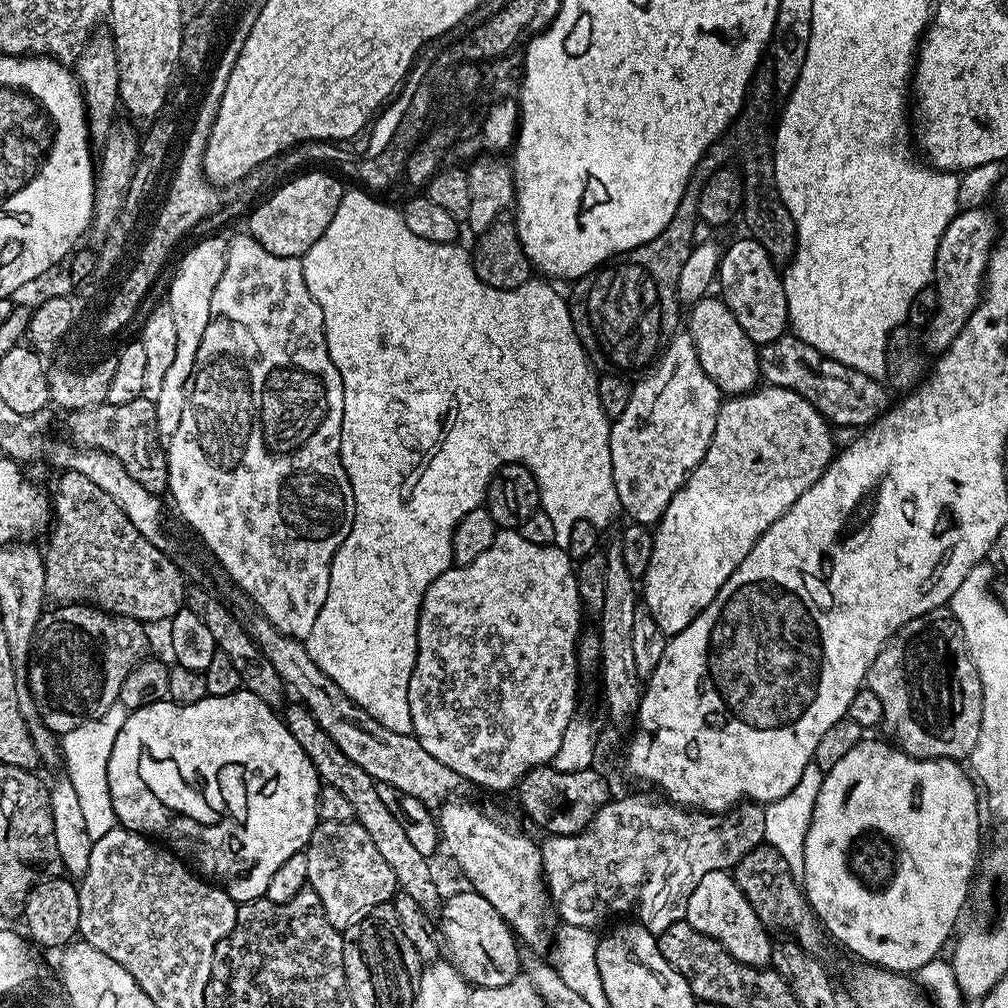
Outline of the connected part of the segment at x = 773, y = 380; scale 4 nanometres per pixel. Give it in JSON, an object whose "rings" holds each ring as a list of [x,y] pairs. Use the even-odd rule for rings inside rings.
{"rings":[[[791,334],[779,336],[774,338],[774,342],[759,345],[758,351],[761,381],[773,388],[785,388],[802,394],[802,398],[806,398],[806,402],[810,402],[824,415],[824,419],[828,421],[829,425],[863,430],[875,422],[882,413],[887,412],[890,407],[889,389],[881,381],[870,378],[842,362],[831,360],[829,356],[823,356],[818,350],[814,350],[814,346],[802,342],[797,336]]]}

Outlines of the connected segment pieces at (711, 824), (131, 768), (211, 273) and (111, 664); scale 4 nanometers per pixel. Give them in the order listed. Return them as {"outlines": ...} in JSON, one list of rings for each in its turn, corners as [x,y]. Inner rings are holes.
{"outlines":[[[[656,796],[609,799],[578,834],[549,835],[548,841],[540,844],[550,904],[564,924],[596,930],[599,924],[607,925],[611,916],[633,912],[635,923],[658,934],[666,930],[666,926],[685,919],[690,894],[694,894],[694,886],[698,886],[706,874],[735,869],[739,860],[764,844],[766,814],[764,808],[755,802],[741,802],[727,812],[718,813],[682,808]]],[[[245,690],[229,696],[208,695],[202,698],[202,702],[193,704],[175,704],[167,699],[154,702],[150,706],[131,709],[122,730],[118,730],[118,738],[114,740],[114,750],[110,752],[108,781],[110,782],[110,798],[119,827],[129,828],[131,832],[141,832],[143,836],[149,838],[168,836],[166,844],[172,850],[178,850],[181,844],[184,844],[183,857],[190,862],[196,859],[195,867],[205,877],[215,878],[219,887],[223,888],[237,905],[249,904],[252,900],[267,897],[270,878],[274,878],[278,866],[282,866],[286,858],[307,849],[308,839],[318,823],[318,798],[322,781],[314,764],[306,751],[298,744],[294,734],[287,728],[285,721],[278,715],[277,709],[271,708],[262,702],[261,698]]],[[[212,236],[209,240],[198,241],[181,258],[180,265],[172,276],[166,303],[174,314],[174,326],[178,329],[178,350],[174,350],[174,362],[162,381],[162,391],[155,401],[157,430],[161,437],[172,436],[174,430],[178,430],[178,422],[182,422],[182,410],[186,410],[188,405],[190,381],[196,371],[196,355],[202,346],[202,334],[206,334],[206,326],[213,317],[210,314],[210,298],[214,298],[214,286],[218,286],[218,278],[222,278],[225,259],[225,241]]],[[[65,604],[53,609],[53,612],[52,609],[45,611],[36,627],[34,659],[26,680],[44,725],[53,734],[63,734],[117,707],[126,674],[130,674],[130,670],[134,670],[134,666],[149,655],[148,636],[144,633],[147,632],[145,625],[139,620],[105,614],[95,606]]]]}

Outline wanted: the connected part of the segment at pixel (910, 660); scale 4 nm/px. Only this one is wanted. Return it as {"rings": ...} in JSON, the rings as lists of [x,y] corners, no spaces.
{"rings":[[[951,611],[928,612],[925,616],[919,616],[902,625],[884,643],[884,647],[868,667],[866,686],[882,702],[882,728],[892,735],[890,740],[895,747],[919,760],[964,762],[971,757],[978,742],[978,730],[982,726],[982,682],[968,653],[962,626],[958,626]]]}

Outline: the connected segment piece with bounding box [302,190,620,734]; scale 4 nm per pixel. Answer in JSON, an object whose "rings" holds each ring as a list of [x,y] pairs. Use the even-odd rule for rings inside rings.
{"rings":[[[345,191],[342,202],[338,202],[338,211],[334,213],[334,222],[326,226],[326,234],[322,234],[322,238],[318,238],[318,242],[314,242],[314,246],[310,246],[310,250],[302,258],[306,286],[314,302],[322,306],[326,346],[342,378],[344,401],[340,457],[354,490],[356,507],[350,534],[346,534],[346,542],[338,546],[332,559],[330,590],[326,594],[326,602],[306,643],[310,658],[314,658],[316,665],[364,711],[365,716],[377,720],[379,724],[386,726],[386,730],[394,730],[394,734],[413,734],[408,687],[410,674],[416,665],[416,635],[422,598],[431,584],[446,569],[453,567],[454,530],[458,522],[462,522],[462,518],[470,514],[470,510],[485,503],[488,483],[492,481],[493,474],[503,464],[524,464],[533,469],[540,487],[540,503],[547,506],[547,517],[557,529],[561,527],[563,520],[569,525],[589,520],[597,530],[604,530],[616,512],[618,514],[620,500],[616,496],[610,462],[610,417],[602,410],[602,402],[598,402],[598,372],[584,353],[582,342],[574,330],[569,301],[565,297],[563,300],[544,278],[527,280],[514,290],[498,290],[486,286],[474,270],[469,249],[460,248],[459,243],[439,244],[426,242],[426,238],[418,238],[418,234],[413,234],[410,226],[406,226],[404,213],[399,207],[391,208],[390,205],[375,200],[371,191],[359,191]]]}

